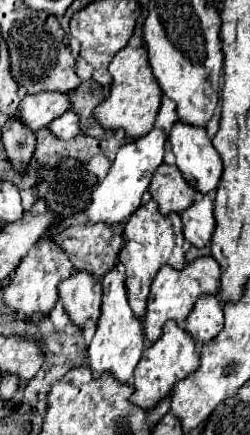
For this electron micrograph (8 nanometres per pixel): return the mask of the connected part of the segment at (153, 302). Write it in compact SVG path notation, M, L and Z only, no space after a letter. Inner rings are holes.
M203 256L193 264L185 266L185 270L173 270L171 266L163 266L151 284L151 296L147 302L147 314L141 320L145 336L149 340L159 340L163 334L163 326L167 320L183 324L185 318L191 314L199 296L215 296L221 290L221 268L213 256Z

